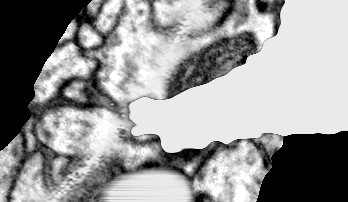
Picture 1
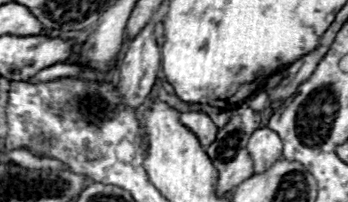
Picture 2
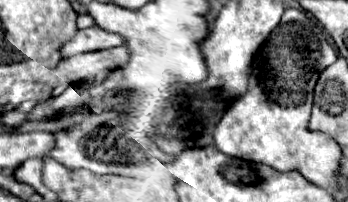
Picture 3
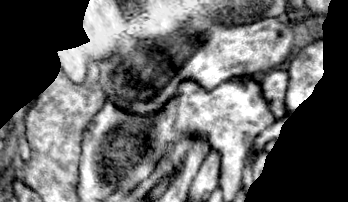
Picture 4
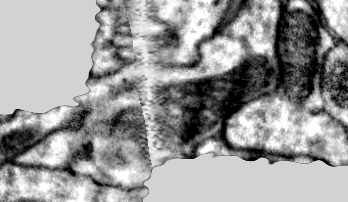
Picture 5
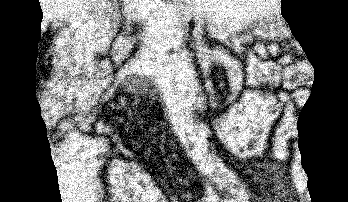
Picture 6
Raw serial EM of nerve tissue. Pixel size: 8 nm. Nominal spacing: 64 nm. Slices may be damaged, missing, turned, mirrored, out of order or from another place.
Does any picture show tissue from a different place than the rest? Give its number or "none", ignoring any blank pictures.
2

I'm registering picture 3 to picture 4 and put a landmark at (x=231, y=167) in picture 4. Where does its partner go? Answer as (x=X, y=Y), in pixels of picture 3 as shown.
(x=120, y=15)

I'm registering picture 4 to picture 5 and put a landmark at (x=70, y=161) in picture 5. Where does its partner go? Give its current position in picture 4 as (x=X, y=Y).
(x=92, y=198)

